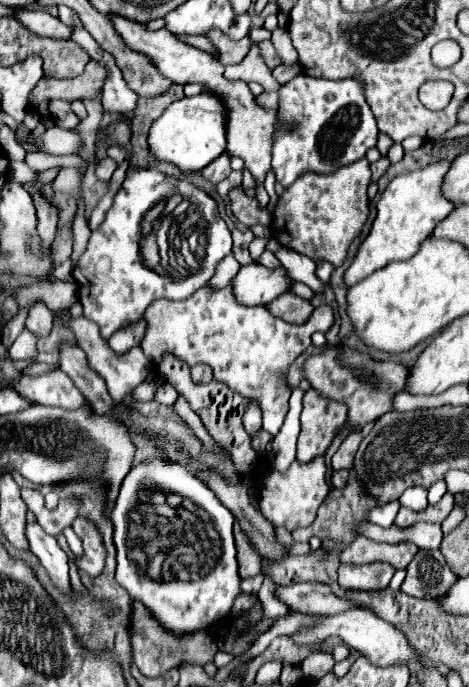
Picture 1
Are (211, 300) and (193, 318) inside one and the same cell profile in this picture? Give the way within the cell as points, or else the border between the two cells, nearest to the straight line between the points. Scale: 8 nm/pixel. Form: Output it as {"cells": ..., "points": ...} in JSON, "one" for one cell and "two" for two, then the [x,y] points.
{"cells":"one","points":[[214,323],[197,320]]}

